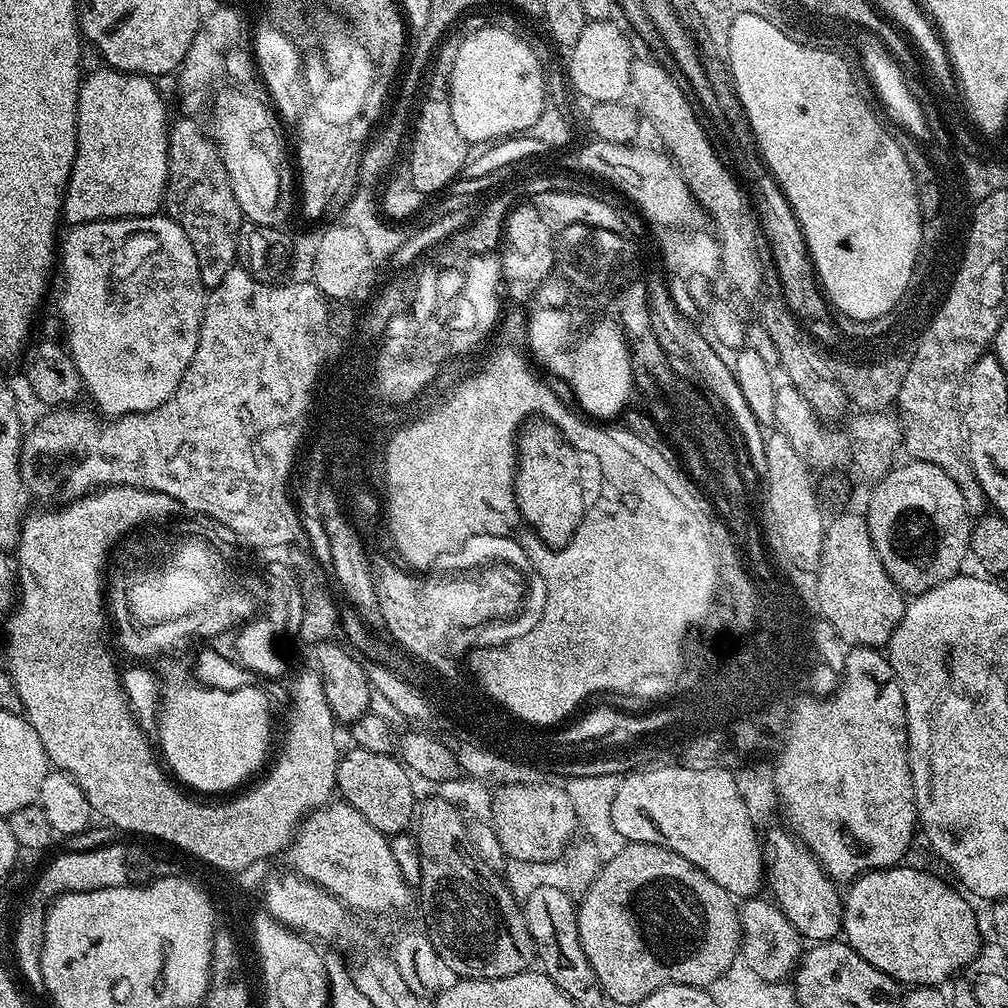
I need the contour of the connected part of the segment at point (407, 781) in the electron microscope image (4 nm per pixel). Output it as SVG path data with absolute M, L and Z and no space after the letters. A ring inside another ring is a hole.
M355 746L349 749L349 752L345 751L341 755L340 763L336 765L336 792L339 799L354 810L358 810L358 814L362 814L362 818L366 818L366 822L370 822L370 826L374 826L378 831L385 834L403 833L407 829L404 827L407 824L409 827L413 823L418 812L418 799L416 800L416 792L412 789L414 780L408 769L395 755L370 753L368 750Z

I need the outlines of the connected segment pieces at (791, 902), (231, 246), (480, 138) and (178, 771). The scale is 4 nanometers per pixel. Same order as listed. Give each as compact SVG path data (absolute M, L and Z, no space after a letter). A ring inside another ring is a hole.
M783 827L772 828L768 837L762 840L762 859L766 865L766 888L769 888L771 899L776 907L782 910L788 921L799 930L801 937L808 942L823 942L834 940L841 935L844 919L844 906L841 889L834 883L832 877L827 876L819 860L796 839L791 831Z
M213 139L206 141L206 152L168 154L168 185L164 187L163 207L170 219L186 230L190 246L194 246L194 258L198 258L198 270L205 289L216 288L236 264L242 215L220 160L220 150Z
M484 28L469 31L464 37L462 46L458 46L458 54L454 58L454 66L450 70L450 110L454 114L454 126L458 126L458 134L466 138L469 145L484 146L501 138L515 137L527 133L534 126L542 112L546 99L544 93L544 72L540 69L540 60L536 52L515 31L506 29Z
M194 675L191 680L184 680L184 676L172 676L168 685L159 689L159 751L162 753L163 763L170 770L172 767L173 772L186 785L200 792L224 792L240 785L260 767L265 767L268 743L272 740L272 708L268 705L267 694L256 687L218 689L201 684Z

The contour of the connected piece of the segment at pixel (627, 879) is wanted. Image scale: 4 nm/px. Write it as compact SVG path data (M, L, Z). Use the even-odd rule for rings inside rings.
M631 842L625 843L623 847L621 852L616 852L613 856L609 855L605 859L601 870L598 871L598 876L594 878L590 888L586 890L586 894L578 900L576 910L578 938L582 944L582 950L594 970L596 981L599 982L605 997L611 1003L613 1000L616 1004L639 1006L642 998L654 994L654 990L667 984L685 984L707 989L715 980L722 978L722 974L726 974L726 970L730 970L732 964L737 963L740 954L740 914L737 901L726 890L722 890L722 886L718 886L718 882L714 882L714 878L710 878L702 870L698 870L698 866L686 862L686 858L682 858L682 854L674 854L674 850L663 848L657 844L634 844Z

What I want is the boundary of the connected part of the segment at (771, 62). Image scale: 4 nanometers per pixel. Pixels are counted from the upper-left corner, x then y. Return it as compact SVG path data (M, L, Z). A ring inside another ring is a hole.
M744 13L734 20L733 25L730 26L728 48L733 67L733 76L730 80L736 85L737 94L748 115L751 135L756 135L756 140L760 143L759 155L767 171L775 177L776 183L784 192L804 232L804 240L808 245L814 271L825 297L841 317L849 316L855 322L876 319L886 314L890 310L892 299L898 294L898 282L904 276L908 276L910 236L914 236L916 232L916 200L908 200L908 180L913 174L912 168L908 165L905 149L891 136L892 132L889 129L877 127L873 120L868 118L860 120L860 114L854 112L858 104L852 104L852 98L844 94L844 72L836 72L836 64L828 64L828 55L824 48L794 41L792 37L786 37L781 31L769 27L766 21L760 20L754 13Z

